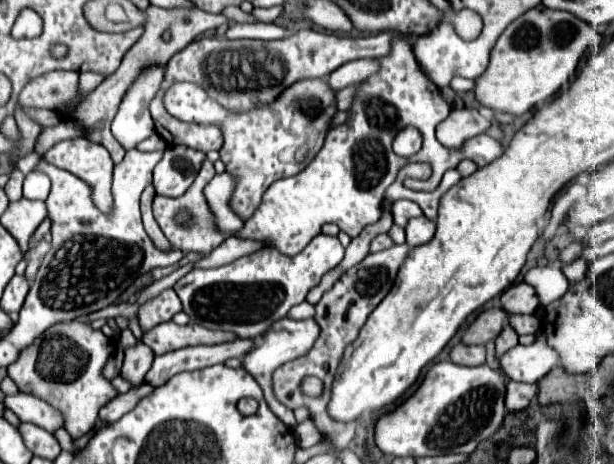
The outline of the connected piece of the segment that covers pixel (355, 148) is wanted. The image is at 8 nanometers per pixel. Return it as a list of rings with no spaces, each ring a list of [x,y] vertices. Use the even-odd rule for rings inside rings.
[[[395,39],[395,43],[391,43],[391,55],[379,57],[379,75],[371,75],[371,79],[357,83],[355,89],[355,103],[351,103],[347,121],[327,133],[321,151],[299,175],[279,179],[265,191],[261,207],[245,221],[235,237],[261,241],[285,255],[297,255],[303,251],[303,247],[321,233],[325,223],[335,223],[349,237],[357,237],[365,225],[371,225],[381,217],[383,193],[395,181],[405,163],[429,163],[433,175],[427,181],[405,179],[403,185],[409,189],[433,191],[443,173],[457,167],[461,159],[471,159],[477,167],[483,167],[503,153],[499,141],[485,133],[481,135],[481,143],[463,143],[459,149],[445,147],[435,139],[435,127],[451,113],[451,107],[441,97],[435,83],[431,83],[415,63],[407,39]],[[407,125],[421,131],[423,147],[419,153],[403,159],[393,153],[391,141],[393,135]]]

